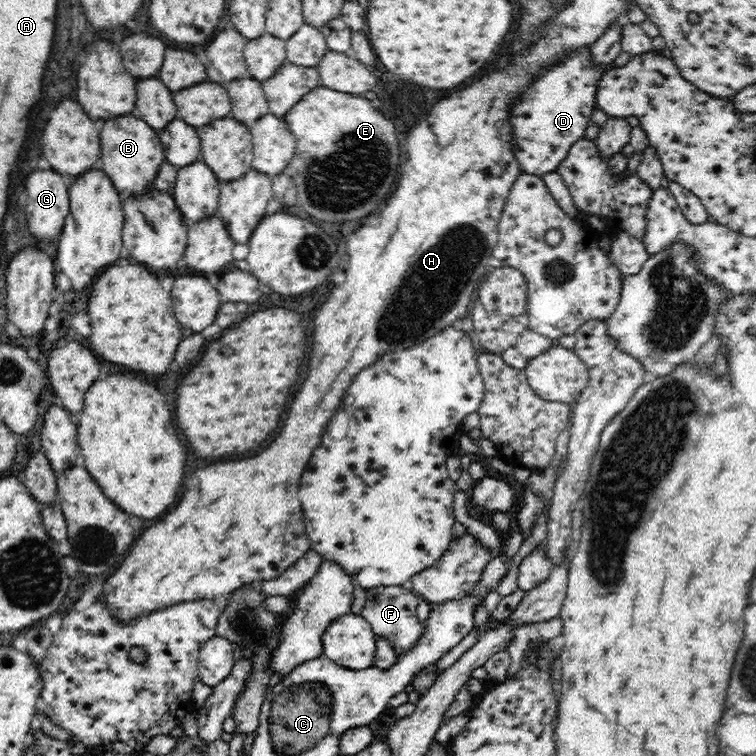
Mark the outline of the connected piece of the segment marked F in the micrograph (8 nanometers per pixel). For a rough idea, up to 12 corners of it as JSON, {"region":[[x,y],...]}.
{"region":[[409,585],[365,589],[358,613],[399,654],[420,640]]}

